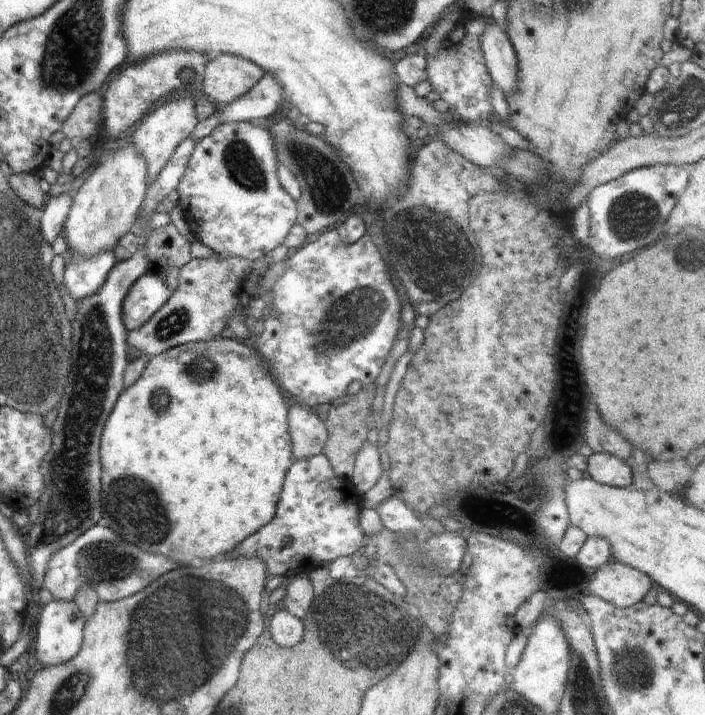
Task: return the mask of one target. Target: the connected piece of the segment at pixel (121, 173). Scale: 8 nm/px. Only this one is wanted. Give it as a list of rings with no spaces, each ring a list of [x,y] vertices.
[[[129,135],[121,137],[118,144],[115,145],[116,148],[110,149],[107,154],[102,155],[104,156],[102,164],[96,166],[94,173],[74,192],[73,203],[63,226],[63,236],[68,244],[69,252],[85,257],[95,257],[100,253],[110,252],[120,237],[130,231],[137,222],[149,187],[149,176],[144,157],[138,152],[133,140],[126,142],[128,139]]]

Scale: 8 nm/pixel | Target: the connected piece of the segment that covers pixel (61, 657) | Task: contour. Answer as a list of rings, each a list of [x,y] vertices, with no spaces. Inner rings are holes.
[[[52,599],[51,602],[45,604],[38,620],[38,628],[36,628],[36,637],[34,638],[37,659],[43,665],[59,665],[74,658],[81,649],[85,622],[83,612],[73,600]]]

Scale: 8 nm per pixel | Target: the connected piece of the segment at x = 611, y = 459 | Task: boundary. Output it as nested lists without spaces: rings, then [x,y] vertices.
[[[593,453],[587,458],[586,470],[596,482],[611,487],[631,488],[633,474],[622,459],[608,453]]]

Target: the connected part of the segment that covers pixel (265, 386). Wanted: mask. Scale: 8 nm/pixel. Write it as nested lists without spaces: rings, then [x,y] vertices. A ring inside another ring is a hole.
[[[218,337],[217,340],[178,345],[162,354],[149,357],[142,376],[126,387],[118,397],[101,434],[100,522],[143,551],[164,554],[178,560],[179,566],[188,566],[196,559],[212,560],[230,554],[241,540],[258,532],[274,518],[286,473],[293,463],[288,411],[289,401],[286,394],[282,392],[263,356],[250,342]]]

